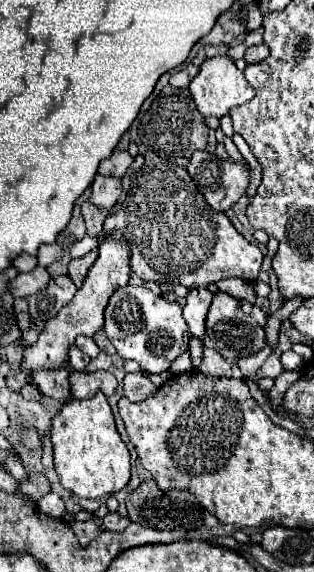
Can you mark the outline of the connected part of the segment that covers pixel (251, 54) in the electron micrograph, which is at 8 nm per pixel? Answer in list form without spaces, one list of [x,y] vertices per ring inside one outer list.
[[[261,43],[261,45],[249,47],[249,49],[245,51],[245,61],[247,61],[247,63],[259,63],[259,61],[263,61],[267,55],[269,55],[269,47],[267,47],[265,43]]]

